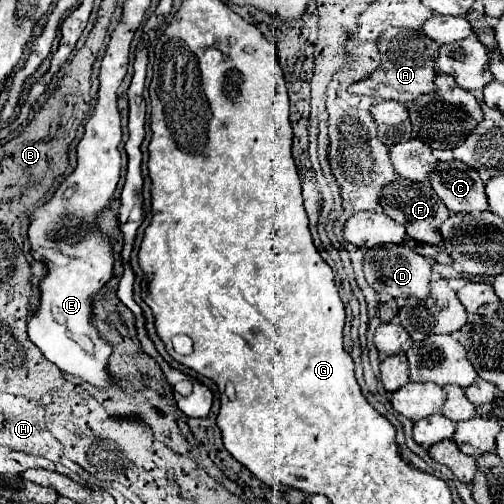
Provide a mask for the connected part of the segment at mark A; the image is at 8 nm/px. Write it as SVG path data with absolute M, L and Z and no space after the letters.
M391 27L379 37L379 51L381 51L381 67L369 75L367 79L361 79L349 87L349 93L353 95L369 95L375 101L379 99L393 99L401 103L411 103L419 95L435 95L435 59L439 57L439 45L429 39L421 29L397 29Z

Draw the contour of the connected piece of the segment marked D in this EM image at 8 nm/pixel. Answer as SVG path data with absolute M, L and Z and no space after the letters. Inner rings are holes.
M379 245L365 251L365 279L377 293L389 293L395 299L425 299L431 295L431 265L427 259L405 245Z

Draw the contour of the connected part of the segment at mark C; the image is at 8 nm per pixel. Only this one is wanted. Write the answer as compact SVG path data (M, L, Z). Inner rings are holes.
M439 163L431 173L431 187L449 211L471 213L489 209L485 183L479 173L465 163Z

